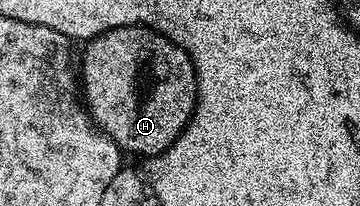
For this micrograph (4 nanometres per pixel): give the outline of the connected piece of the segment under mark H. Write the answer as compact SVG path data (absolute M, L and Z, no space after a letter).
M123 26L122 28L114 28L113 30L103 30L97 38L87 39L85 50L82 50L82 61L78 66L78 78L82 83L82 101L88 107L88 115L92 117L96 127L99 128L104 135L110 140L114 140L121 151L132 154L144 154L143 156L151 156L161 154L166 148L170 148L170 144L174 144L174 140L186 128L186 124L192 118L192 113L196 107L196 73L194 72L194 64L190 60L188 53L178 44L174 44L165 34L159 34L157 30L152 30L149 26Z

